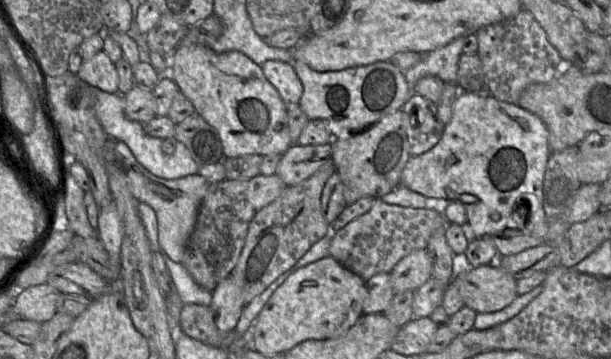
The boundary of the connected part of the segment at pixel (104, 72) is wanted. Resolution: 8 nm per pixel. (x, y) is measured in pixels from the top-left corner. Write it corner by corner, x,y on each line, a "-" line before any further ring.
103,50
91,59
83,60
76,75
91,87
96,87
110,94
118,93
116,65

